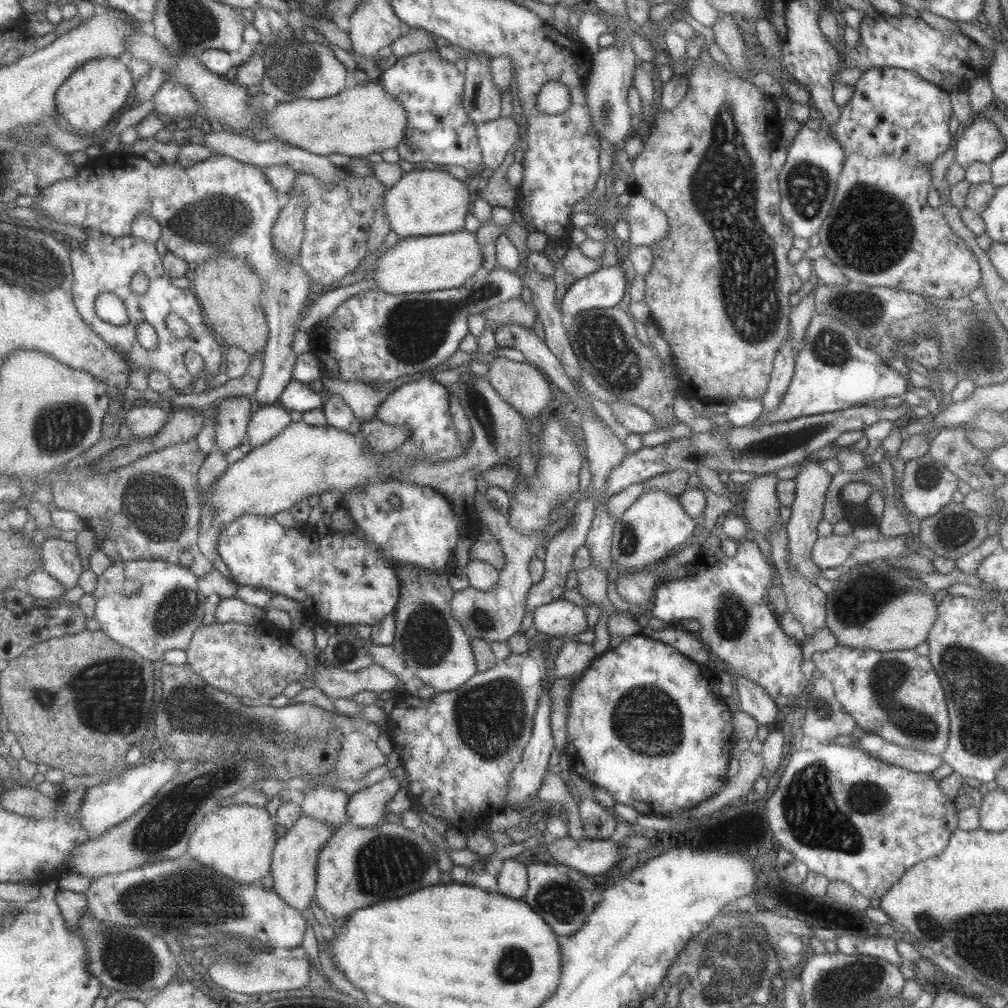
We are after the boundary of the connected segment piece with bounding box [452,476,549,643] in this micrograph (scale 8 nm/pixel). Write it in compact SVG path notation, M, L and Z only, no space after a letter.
M477 476L477 496L475 504L475 514L481 523L487 525L493 534L497 536L507 558L503 567L501 578L497 586L490 591L477 590L477 588L465 588L457 590L452 600L453 616L464 626L465 632L469 636L493 642L505 642L511 636L515 636L521 631L523 618L527 614L527 596L531 590L532 562L537 556L539 548L547 548L549 540L545 540L546 532L533 532L531 536L525 536L517 532L509 524L508 516L499 514L487 500L485 491L488 486L481 476Z

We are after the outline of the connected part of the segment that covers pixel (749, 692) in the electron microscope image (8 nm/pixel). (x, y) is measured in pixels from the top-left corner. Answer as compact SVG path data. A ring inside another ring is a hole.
M735 676L735 691L739 699L739 710L749 714L759 726L773 727L780 709L767 694L747 678Z

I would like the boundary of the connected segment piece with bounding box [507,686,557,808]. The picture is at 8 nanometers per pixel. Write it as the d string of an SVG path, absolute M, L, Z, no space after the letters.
M544 686L540 697L540 705L534 721L534 734L532 740L526 746L523 754L523 760L517 764L517 768L513 771L510 782L510 794L508 797L507 806L521 808L522 803L525 803L529 798L537 798L538 793L541 791L541 786L545 780L545 775L549 764L551 764L551 754L555 752L557 744L555 744L555 734L551 728L551 714L553 714L553 698Z

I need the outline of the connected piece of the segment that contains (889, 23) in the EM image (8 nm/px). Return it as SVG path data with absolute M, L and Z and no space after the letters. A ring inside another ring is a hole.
M885 12L877 13L875 18L862 16L857 31L859 40L856 46L840 45L842 68L855 67L862 71L873 67L910 70L941 88L943 79L949 75L955 79L951 90L967 92L971 81L977 77L987 77L989 66L995 59L993 51L986 51L961 31L943 36L920 18L903 12L899 12L897 16L889 16Z

